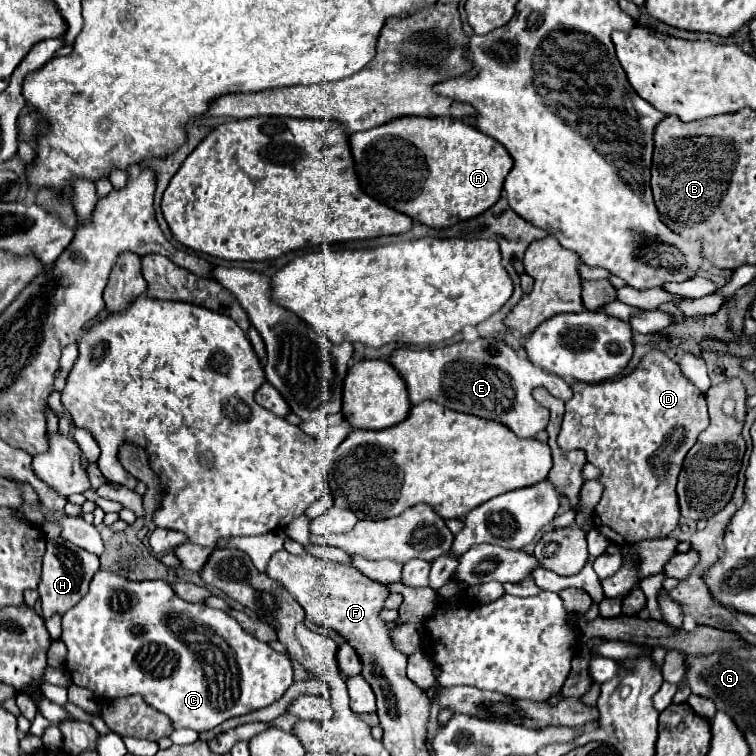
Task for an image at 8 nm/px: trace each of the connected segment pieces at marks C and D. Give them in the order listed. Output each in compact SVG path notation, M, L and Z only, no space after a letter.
M100 568L94 574L94 578L90 582L90 592L70 612L66 612L62 616L62 642L68 648L68 672L70 672L70 678L76 686L88 688L90 692L94 692L96 698L106 698L106 700L116 700L116 698L140 694L148 706L152 706L154 710L158 710L170 718L174 730L190 728L190 730L196 730L199 733L211 730L232 717L243 716L254 712L254 710L266 708L268 704L276 702L292 684L292 664L290 664L288 656L278 654L266 642L252 638L230 614L216 610L216 608L210 608L206 604L192 604L192 602L178 598L176 592L172 590L172 586L164 580L132 582L132 580L126 580L124 576L110 572L110 570L104 570L104 568Z
M656 348L640 360L632 374L618 378L616 382L574 382L572 390L574 396L566 402L558 444L562 450L584 450L588 462L602 470L600 482L604 484L604 494L594 510L594 528L604 534L610 544L620 548L640 540L666 538L680 522L676 482L682 462L698 434L710 424L704 394L682 374L674 360Z

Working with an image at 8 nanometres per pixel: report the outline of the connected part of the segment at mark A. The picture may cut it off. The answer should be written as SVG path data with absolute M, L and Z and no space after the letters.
M396 118L390 124L350 134L350 148L362 190L368 196L432 228L450 228L492 208L498 202L502 184L514 164L512 156L500 142L464 120L450 122L450 118Z

